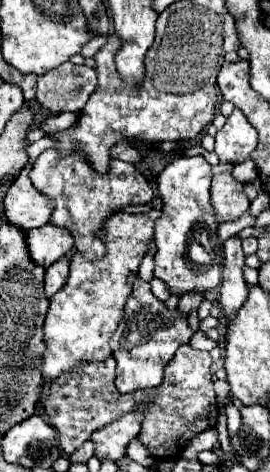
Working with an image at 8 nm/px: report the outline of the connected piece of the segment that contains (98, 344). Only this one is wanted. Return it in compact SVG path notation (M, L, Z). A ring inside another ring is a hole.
M149 210L147 214L115 212L107 218L105 230L101 230L107 250L105 258L101 262L89 262L81 254L73 254L69 278L51 298L43 324L45 352L35 360L43 376L43 386L55 382L65 372L77 372L85 362L101 362L111 356L109 338L123 316L123 306L131 294L131 280L137 276L137 268L153 236L153 224L159 216L159 210Z

